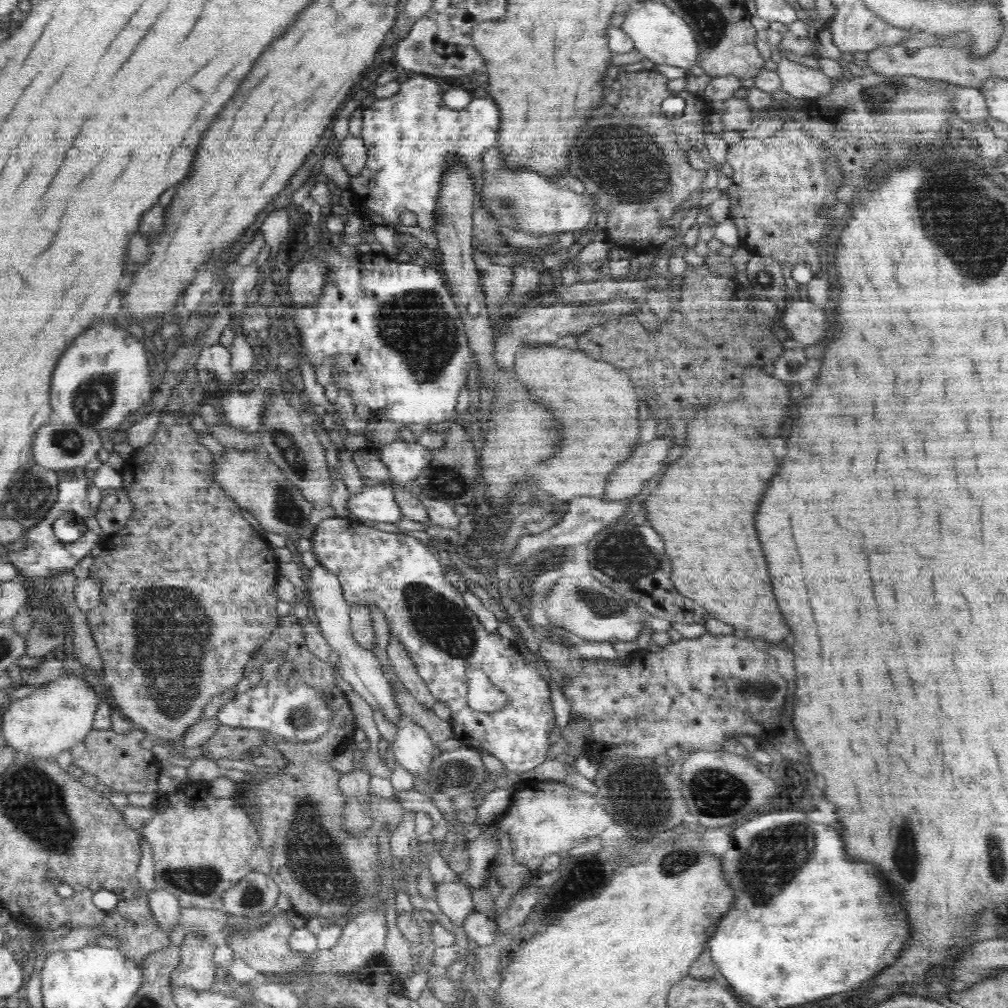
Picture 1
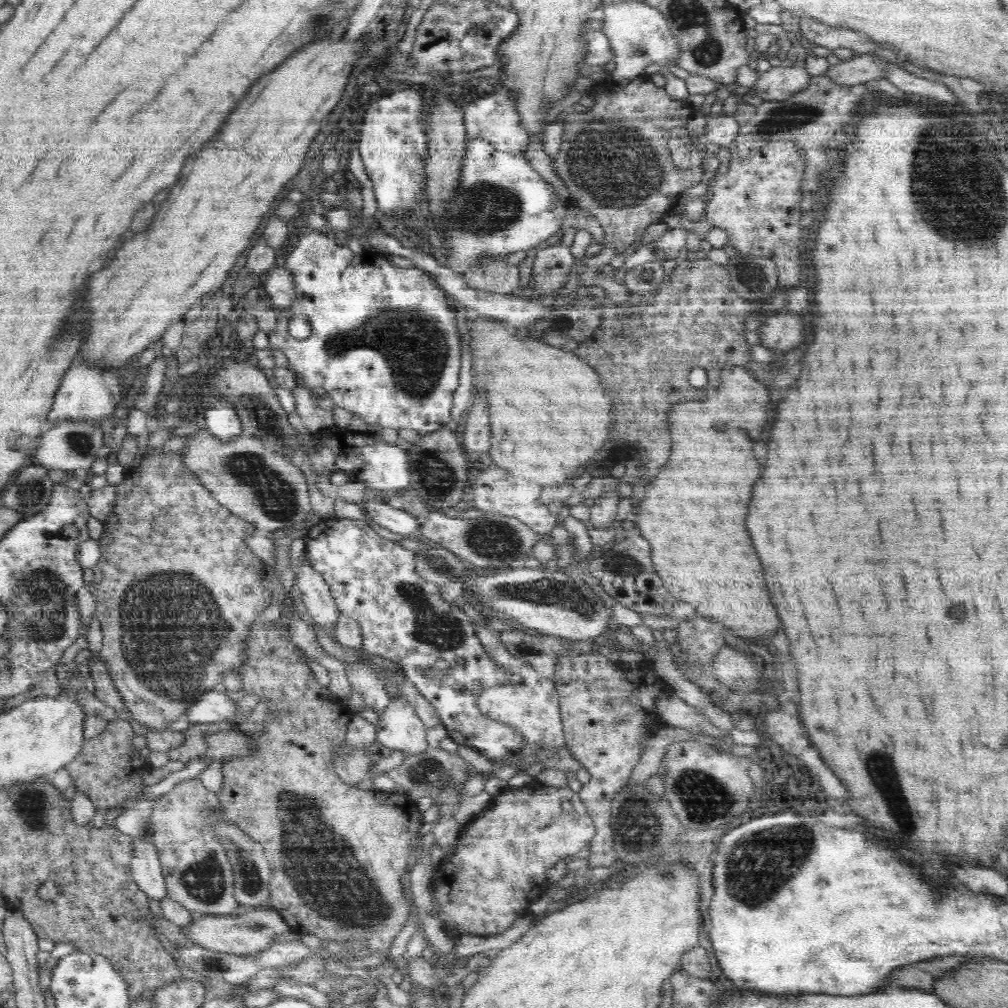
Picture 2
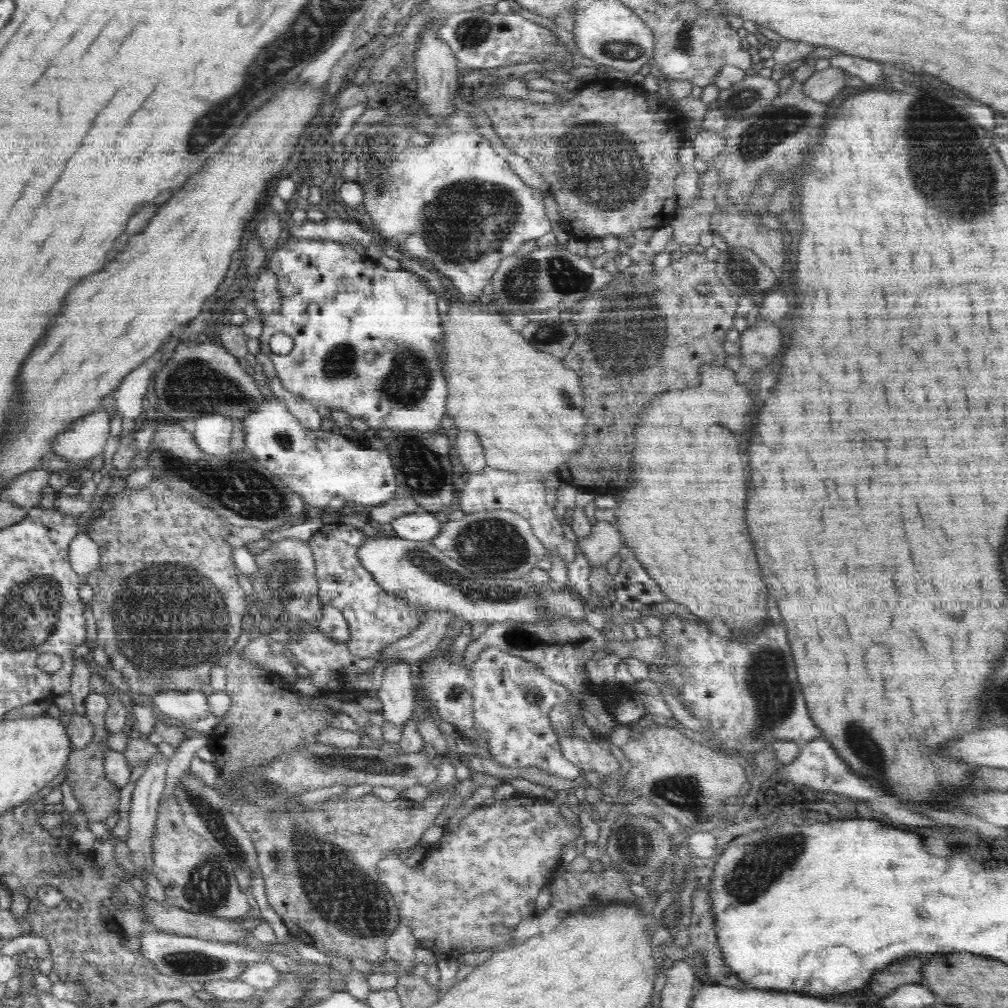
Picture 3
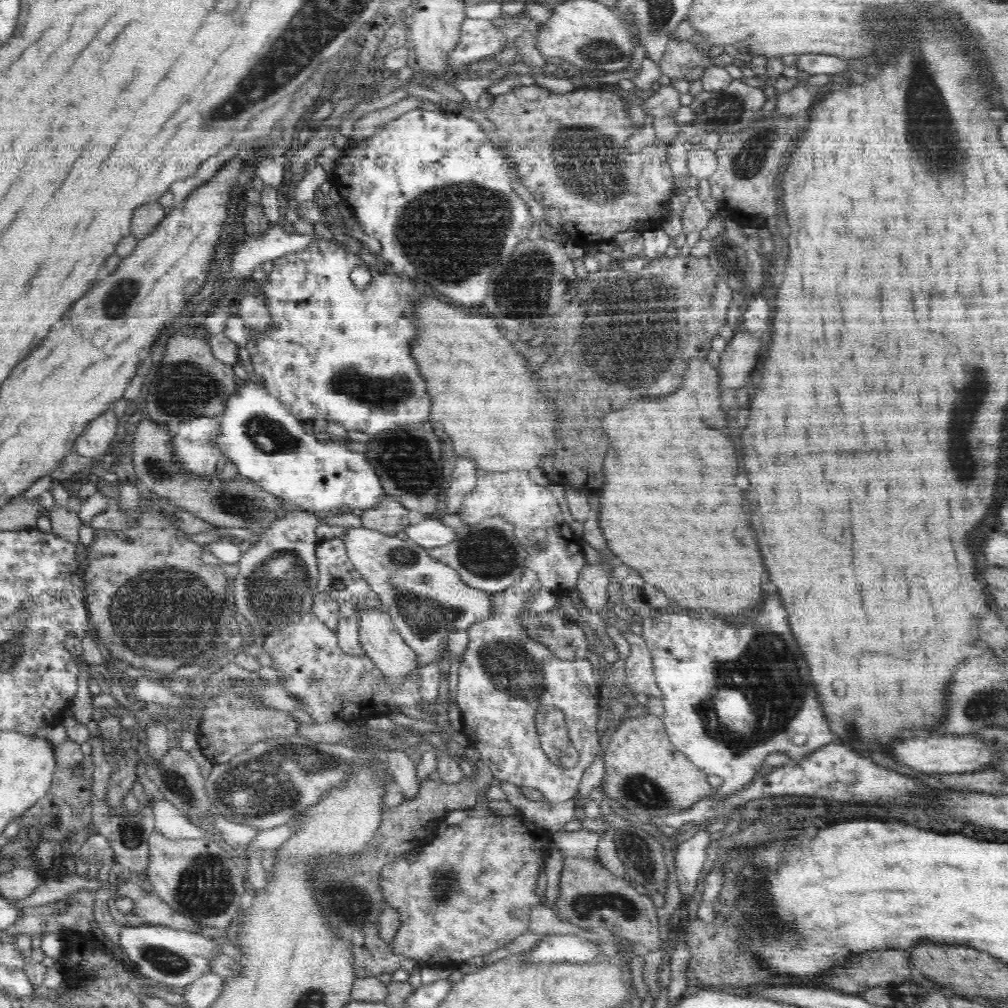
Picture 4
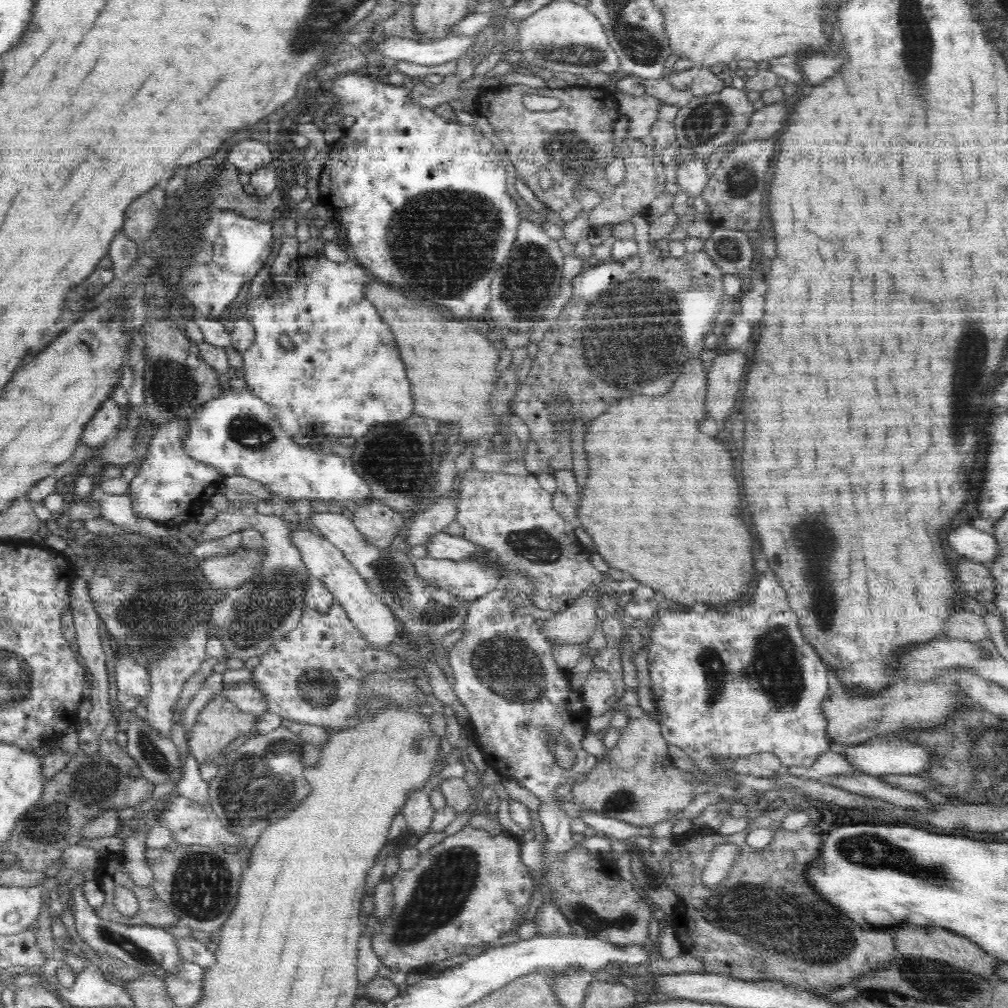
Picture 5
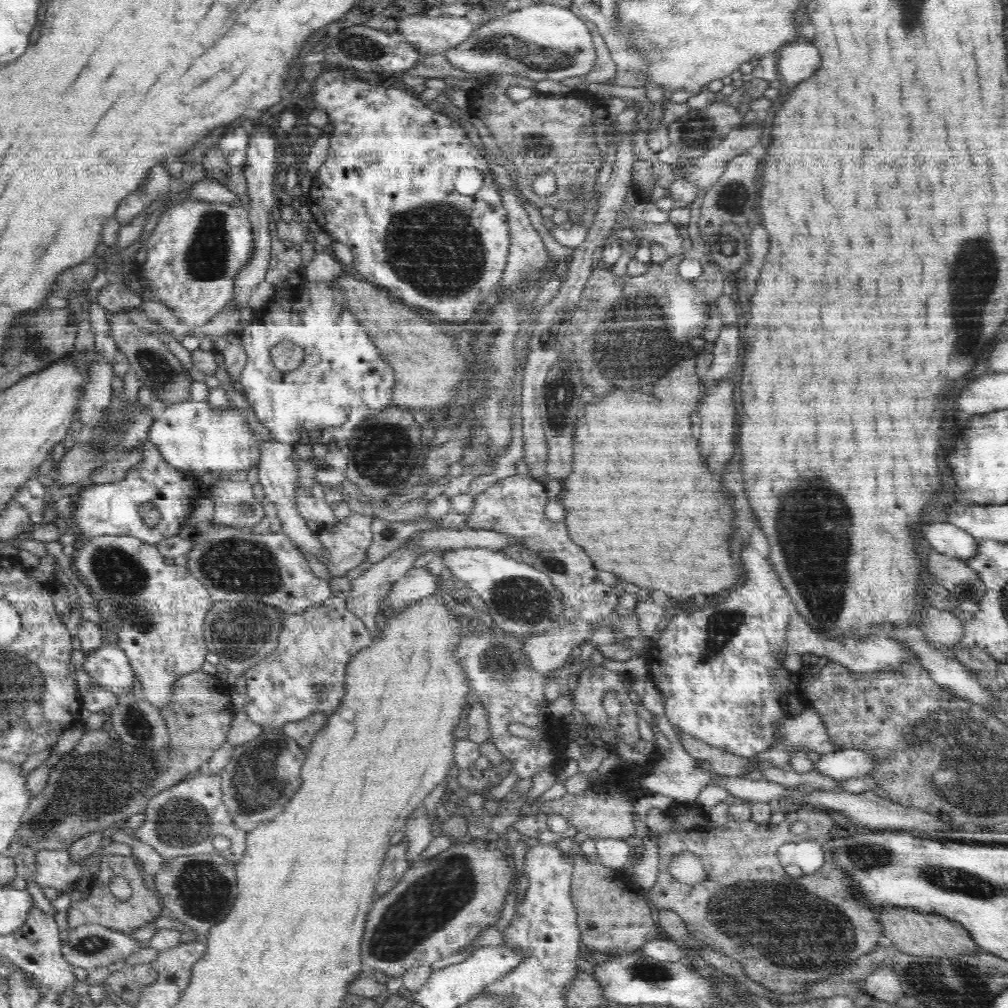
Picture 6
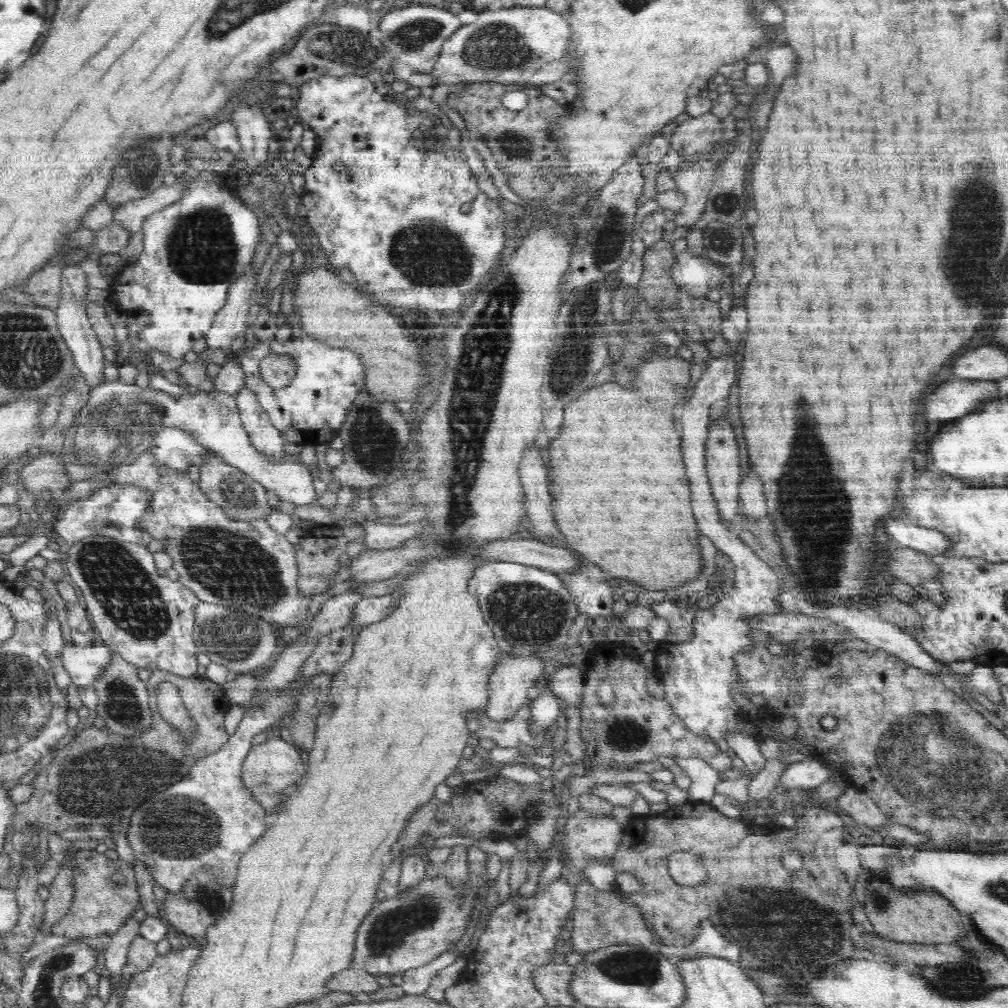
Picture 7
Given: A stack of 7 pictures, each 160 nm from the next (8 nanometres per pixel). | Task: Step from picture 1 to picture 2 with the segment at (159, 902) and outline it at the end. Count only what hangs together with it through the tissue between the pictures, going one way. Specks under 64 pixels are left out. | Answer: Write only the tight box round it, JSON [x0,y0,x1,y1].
[132,838,167,900]

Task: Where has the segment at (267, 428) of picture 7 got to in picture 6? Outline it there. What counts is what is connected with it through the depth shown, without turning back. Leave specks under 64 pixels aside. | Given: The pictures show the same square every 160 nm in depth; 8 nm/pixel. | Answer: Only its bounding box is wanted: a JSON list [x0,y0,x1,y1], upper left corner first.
[259,439,327,563]

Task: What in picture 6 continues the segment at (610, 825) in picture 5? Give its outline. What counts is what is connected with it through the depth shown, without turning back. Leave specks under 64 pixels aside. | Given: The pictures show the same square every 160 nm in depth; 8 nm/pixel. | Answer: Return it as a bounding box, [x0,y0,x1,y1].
[511,812,577,844]

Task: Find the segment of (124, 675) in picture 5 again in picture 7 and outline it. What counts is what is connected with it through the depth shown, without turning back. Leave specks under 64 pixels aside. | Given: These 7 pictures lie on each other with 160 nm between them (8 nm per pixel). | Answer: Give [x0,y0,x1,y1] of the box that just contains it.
[59,640,111,687]

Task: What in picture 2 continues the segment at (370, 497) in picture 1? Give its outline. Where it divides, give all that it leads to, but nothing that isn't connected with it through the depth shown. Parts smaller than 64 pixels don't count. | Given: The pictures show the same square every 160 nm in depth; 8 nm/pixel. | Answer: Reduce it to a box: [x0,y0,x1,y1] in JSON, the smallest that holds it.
[361,498,420,536]

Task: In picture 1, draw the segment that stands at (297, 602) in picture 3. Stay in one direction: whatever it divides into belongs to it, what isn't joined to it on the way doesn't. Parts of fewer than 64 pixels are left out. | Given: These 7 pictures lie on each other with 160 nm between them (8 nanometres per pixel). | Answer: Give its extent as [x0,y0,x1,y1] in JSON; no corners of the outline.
[306,564,404,724]

